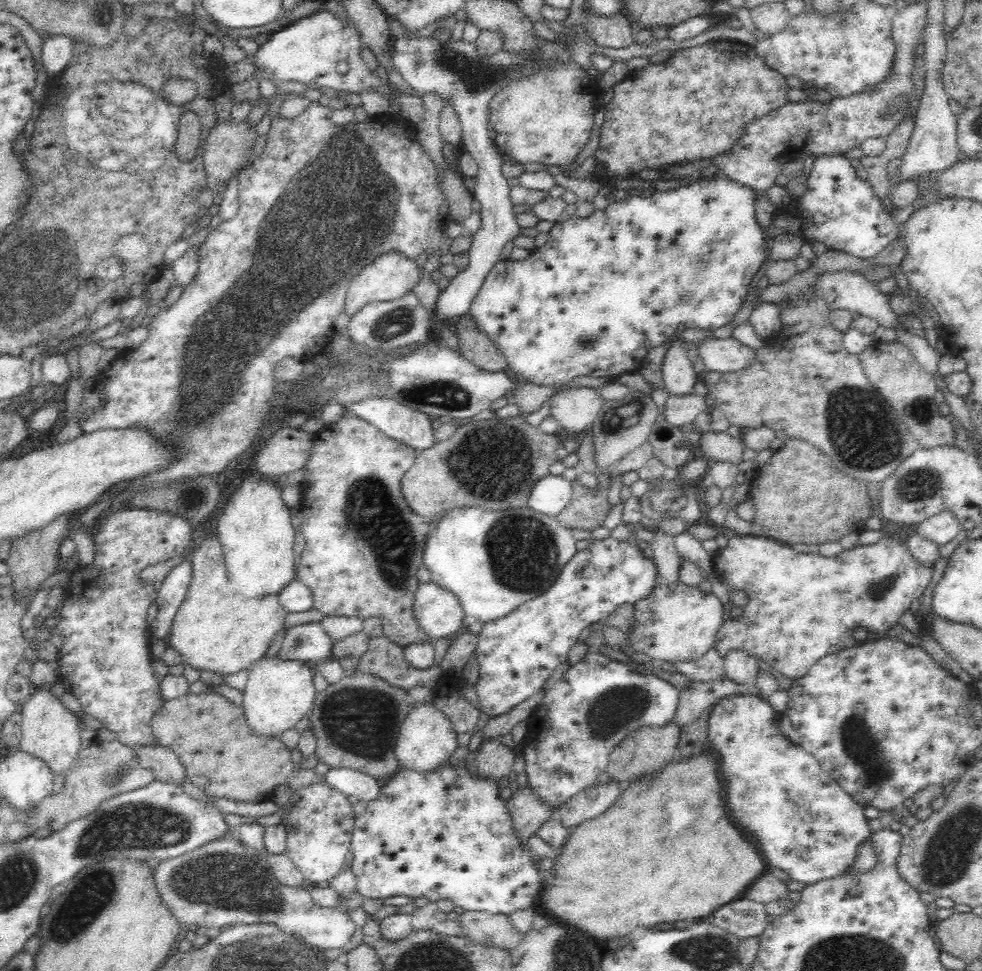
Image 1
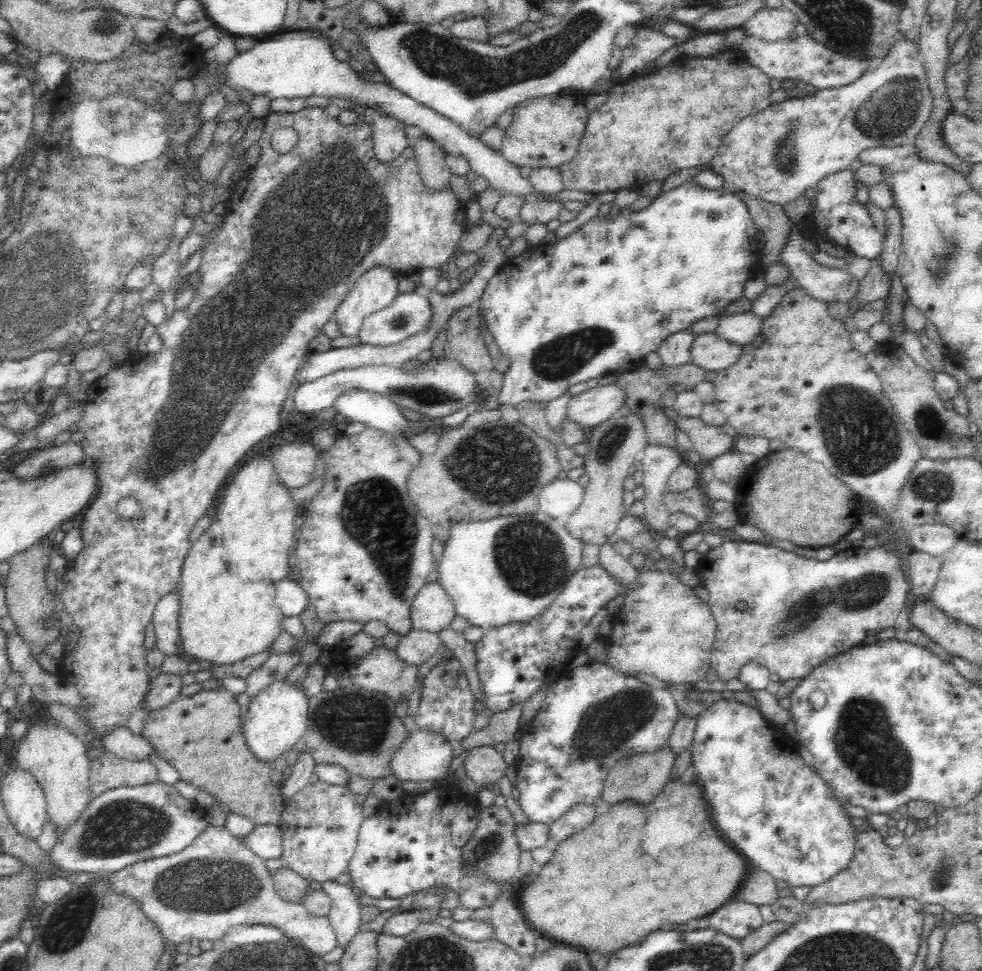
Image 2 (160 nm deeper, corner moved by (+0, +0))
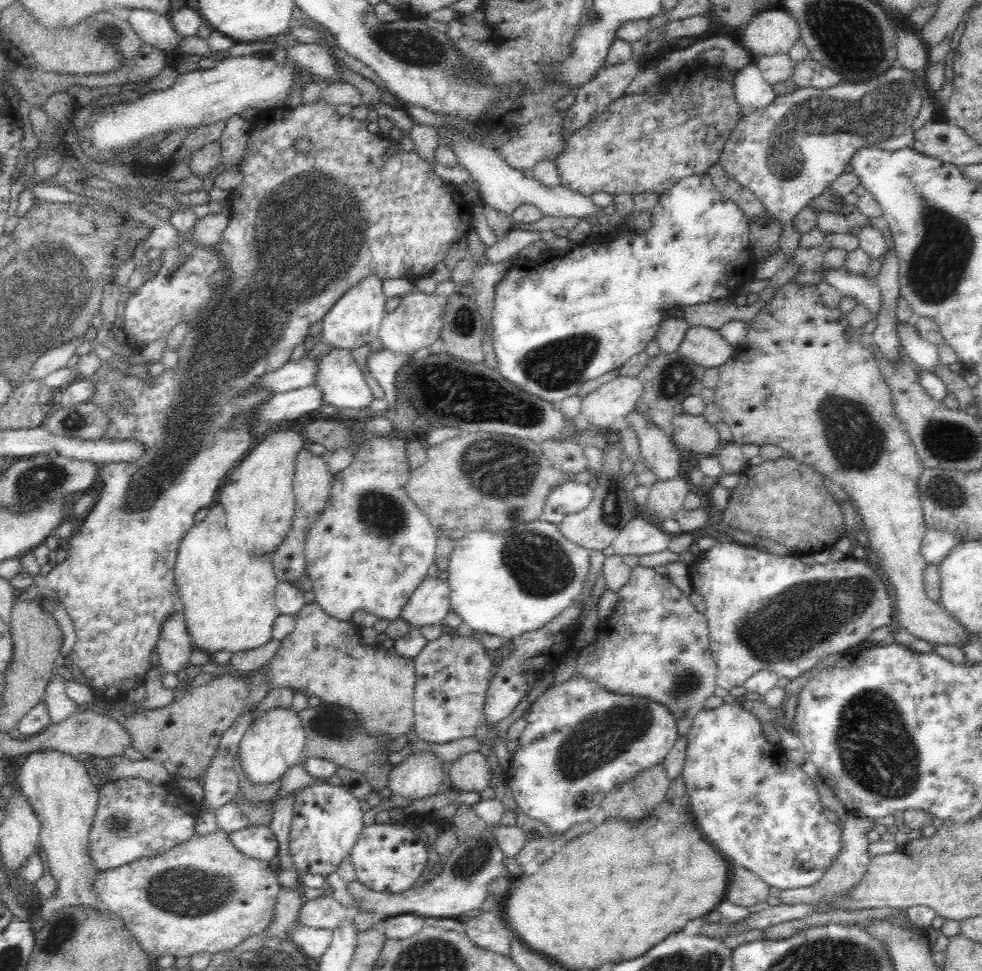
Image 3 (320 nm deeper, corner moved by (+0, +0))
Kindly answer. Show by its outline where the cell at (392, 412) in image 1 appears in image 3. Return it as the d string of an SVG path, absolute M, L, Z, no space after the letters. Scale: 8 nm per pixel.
M332 348L314 360L317 365L312 385L322 391L325 404L338 408L366 408L370 404L370 388L350 351Z

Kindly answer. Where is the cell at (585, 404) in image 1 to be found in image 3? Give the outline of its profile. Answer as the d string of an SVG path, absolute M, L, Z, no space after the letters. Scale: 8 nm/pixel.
M618 375L584 397L581 413L588 419L590 427L597 426L599 431L606 431L614 420L635 410L644 387L638 376Z

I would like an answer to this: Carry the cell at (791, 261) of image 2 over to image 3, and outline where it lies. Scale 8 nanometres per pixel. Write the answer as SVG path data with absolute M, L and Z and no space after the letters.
M896 65L864 84L846 82L824 89L799 87L790 93L776 95L768 106L755 110L738 121L720 153L719 163L736 182L752 191L763 202L769 214L778 218L784 226L779 240L781 253L757 263L754 277L757 280L769 280L784 267L786 256L792 254L794 248L798 248L801 237L798 229L792 225L792 218L812 198L822 194L832 180L843 174L854 152L866 147L895 151L910 146L915 132L931 122L934 108L936 103L925 84L924 70L910 73Z

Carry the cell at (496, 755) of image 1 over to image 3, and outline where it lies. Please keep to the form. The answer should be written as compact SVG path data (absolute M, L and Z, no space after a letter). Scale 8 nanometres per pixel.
M479 750L460 756L451 763L448 775L452 789L457 792L480 793L489 786L489 762Z

